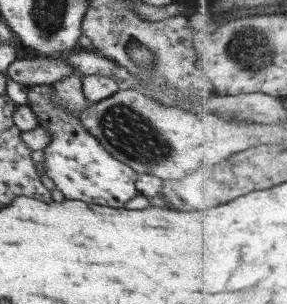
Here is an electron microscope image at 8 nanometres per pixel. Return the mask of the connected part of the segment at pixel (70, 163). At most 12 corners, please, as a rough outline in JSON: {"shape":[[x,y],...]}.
{"shape":[[27,104],[47,128],[44,173],[67,200],[124,208],[139,173],[55,105]]}

